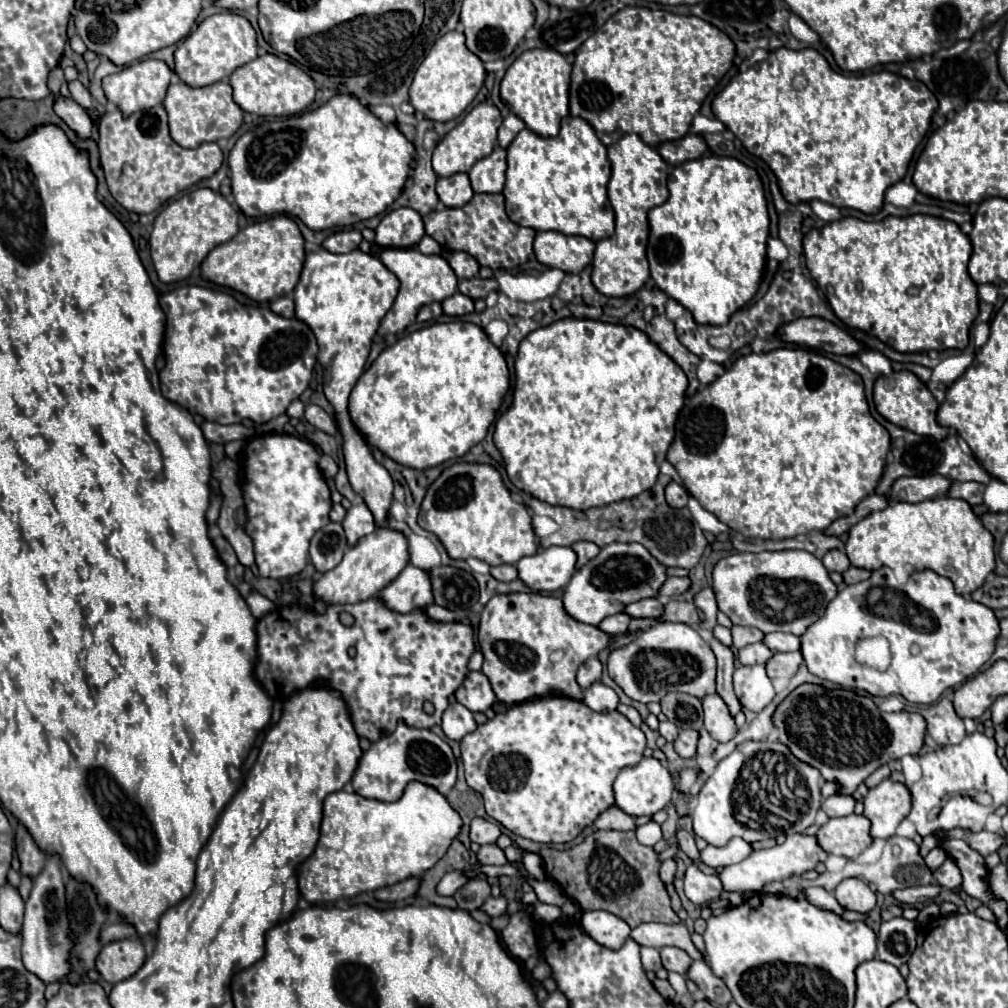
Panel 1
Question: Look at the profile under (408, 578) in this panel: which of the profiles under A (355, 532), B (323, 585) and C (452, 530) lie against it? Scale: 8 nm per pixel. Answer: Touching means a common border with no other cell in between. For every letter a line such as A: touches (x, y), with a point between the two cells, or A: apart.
A: apart
B: touches (392, 580)
C: apart

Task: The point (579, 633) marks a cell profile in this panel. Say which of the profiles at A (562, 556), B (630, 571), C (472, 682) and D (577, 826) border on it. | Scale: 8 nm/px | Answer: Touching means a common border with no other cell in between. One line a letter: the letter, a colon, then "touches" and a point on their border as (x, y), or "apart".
A: touches (541, 592)
B: touches (574, 616)
C: touches (490, 683)
D: touches (546, 696)

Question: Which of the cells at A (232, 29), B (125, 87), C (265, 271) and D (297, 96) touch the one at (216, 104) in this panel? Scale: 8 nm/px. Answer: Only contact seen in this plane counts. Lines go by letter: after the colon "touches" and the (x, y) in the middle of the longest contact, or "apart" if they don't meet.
A: touches (201, 86)
B: touches (166, 91)
C: apart
D: touches (233, 97)

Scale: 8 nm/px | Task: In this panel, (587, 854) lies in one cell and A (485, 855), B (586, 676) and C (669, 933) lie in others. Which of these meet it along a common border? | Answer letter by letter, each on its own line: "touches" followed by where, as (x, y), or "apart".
A: apart
B: apart
C: touches (655, 922)

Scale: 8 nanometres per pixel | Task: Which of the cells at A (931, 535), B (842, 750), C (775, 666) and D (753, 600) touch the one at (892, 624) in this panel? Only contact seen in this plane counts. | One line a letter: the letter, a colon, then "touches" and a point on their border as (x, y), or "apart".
A: touches (922, 570)
B: touches (853, 690)
C: touches (802, 657)
D: touches (823, 613)

